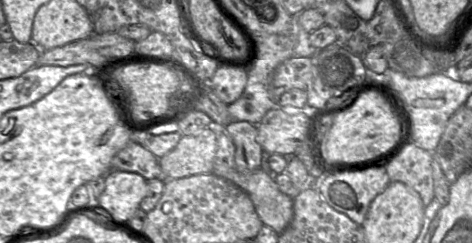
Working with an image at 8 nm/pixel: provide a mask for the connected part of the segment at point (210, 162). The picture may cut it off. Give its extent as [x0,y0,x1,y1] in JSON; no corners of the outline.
[159,128,217,179]

